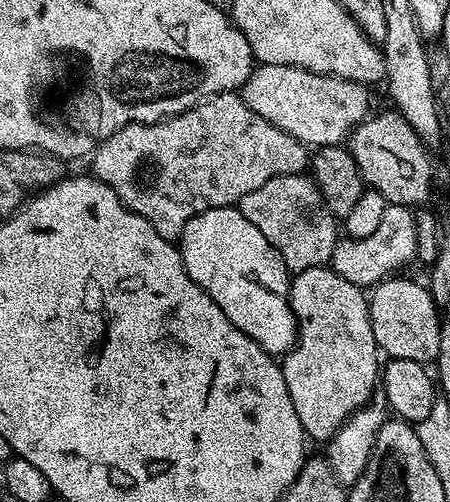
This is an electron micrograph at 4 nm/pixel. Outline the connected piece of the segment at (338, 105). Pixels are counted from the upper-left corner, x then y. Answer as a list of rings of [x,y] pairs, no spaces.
[[[259,64],[254,67],[241,87],[241,97],[257,116],[269,120],[281,132],[289,132],[297,141],[308,148],[321,146],[337,146],[348,141],[349,135],[356,126],[359,126],[372,113],[371,94],[366,85],[353,80],[345,80],[328,74],[309,72],[305,68],[286,66],[285,64]]]

